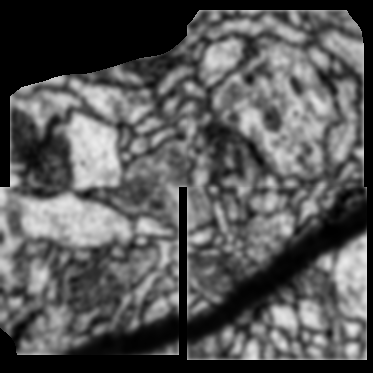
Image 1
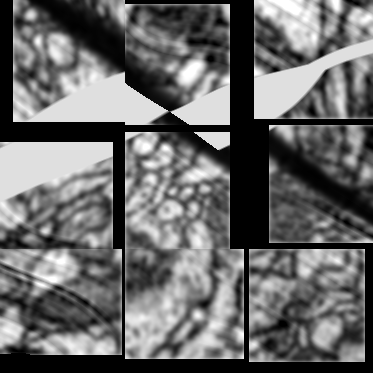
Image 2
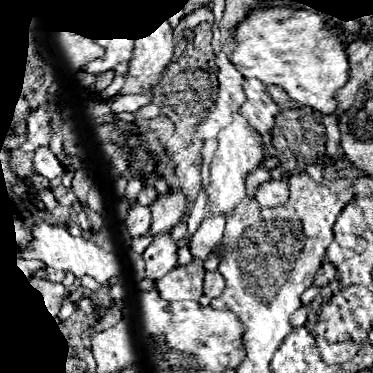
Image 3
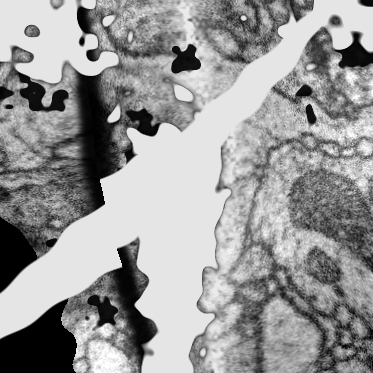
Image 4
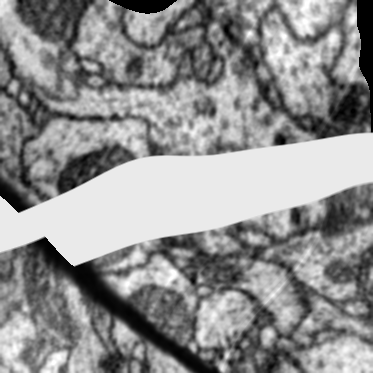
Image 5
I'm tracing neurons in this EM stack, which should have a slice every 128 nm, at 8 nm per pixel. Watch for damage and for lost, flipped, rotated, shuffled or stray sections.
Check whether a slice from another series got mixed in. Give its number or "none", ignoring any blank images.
5

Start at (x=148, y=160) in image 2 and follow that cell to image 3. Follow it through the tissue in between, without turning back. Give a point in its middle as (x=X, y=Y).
(x=164, y=215)

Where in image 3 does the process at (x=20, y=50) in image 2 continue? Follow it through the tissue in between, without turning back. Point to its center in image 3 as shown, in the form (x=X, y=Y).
(x=86, y=219)

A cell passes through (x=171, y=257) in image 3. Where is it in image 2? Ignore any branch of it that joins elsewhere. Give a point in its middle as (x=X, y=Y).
(x=141, y=196)

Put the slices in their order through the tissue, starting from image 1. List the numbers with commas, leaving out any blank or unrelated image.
1, 4, 3, 2

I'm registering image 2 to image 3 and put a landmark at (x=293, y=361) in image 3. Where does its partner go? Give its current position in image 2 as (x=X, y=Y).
(x=266, y=293)

